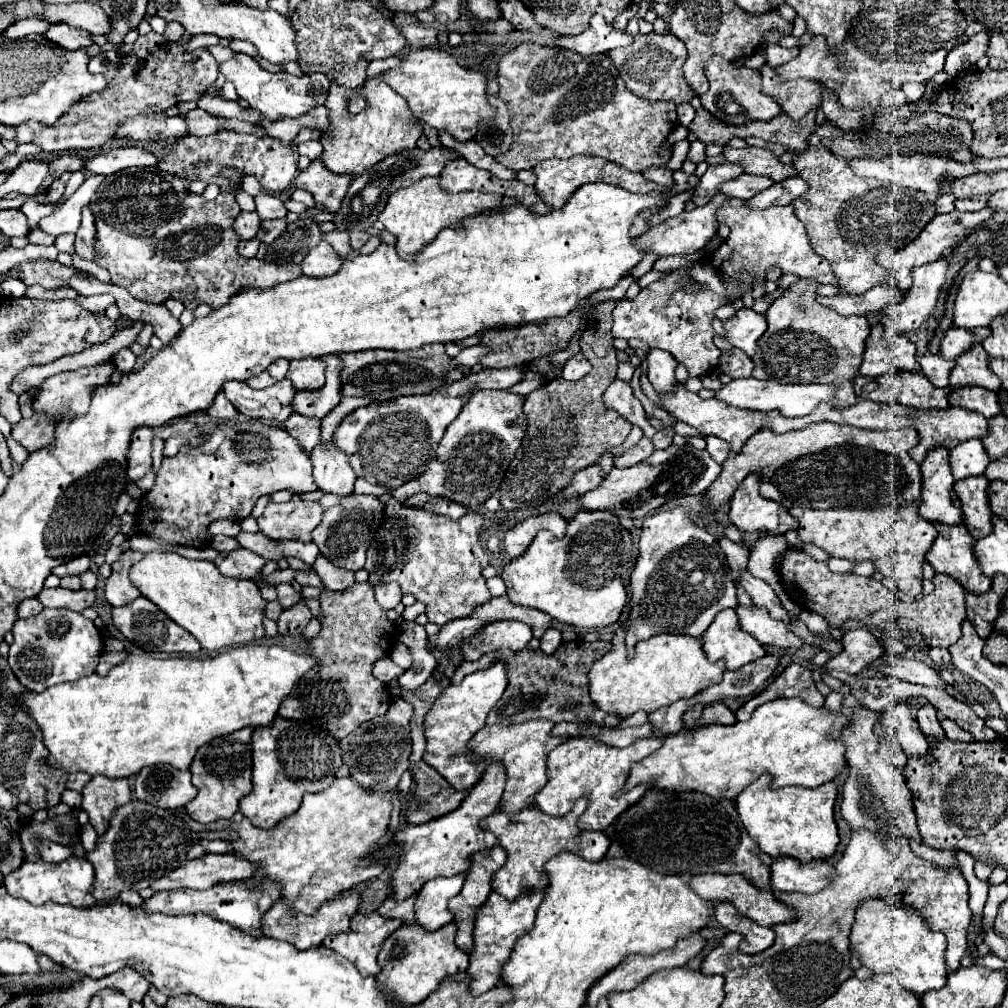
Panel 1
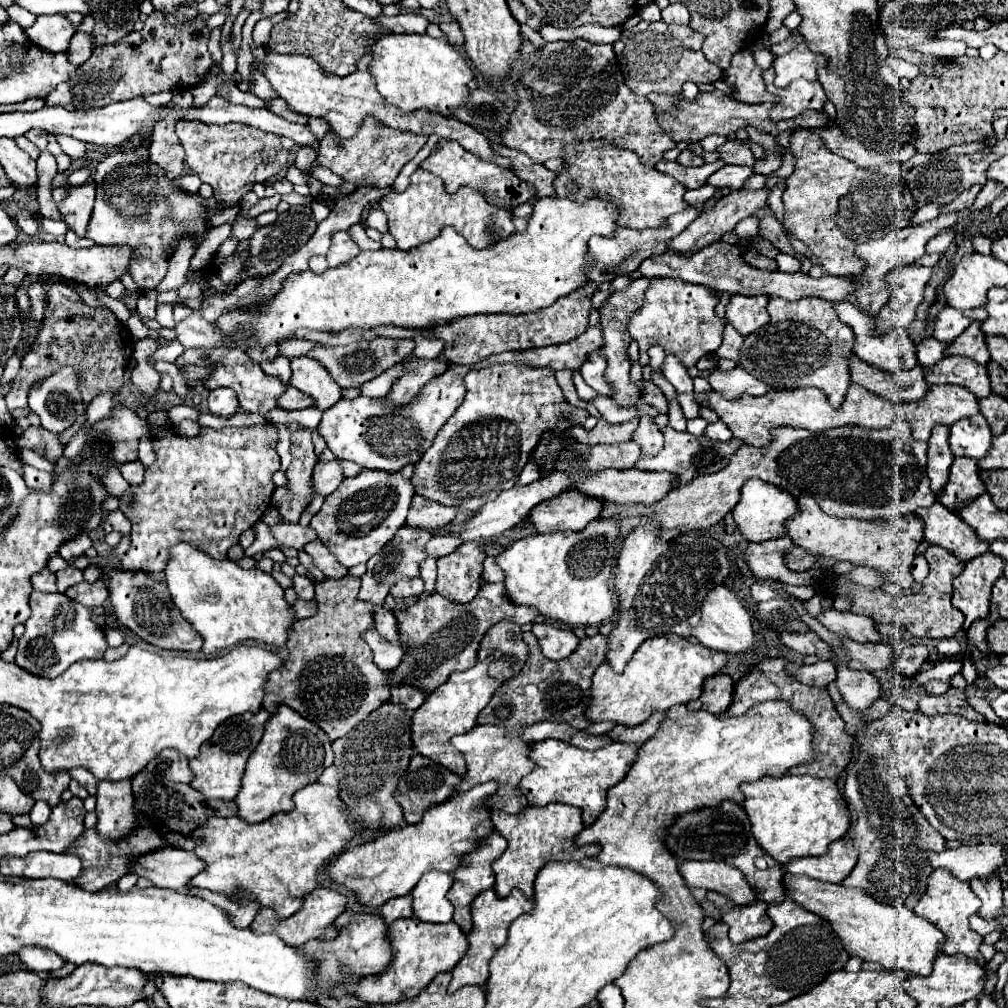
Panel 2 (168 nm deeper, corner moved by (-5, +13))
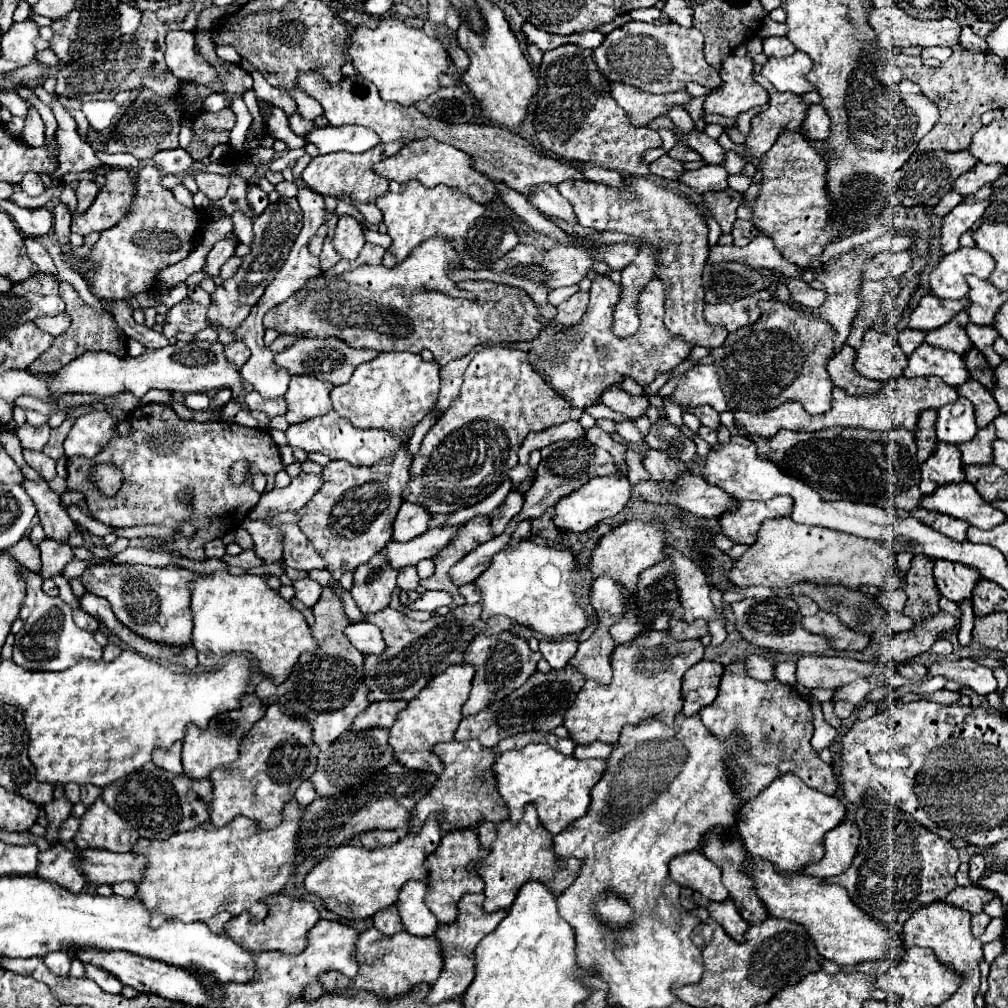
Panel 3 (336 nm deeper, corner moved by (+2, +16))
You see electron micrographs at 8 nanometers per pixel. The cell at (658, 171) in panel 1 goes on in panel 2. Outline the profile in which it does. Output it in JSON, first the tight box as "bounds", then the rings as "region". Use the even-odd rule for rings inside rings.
{"bounds":[655,159,723,189],"region":[[[661,159],[661,161],[655,165],[655,169],[659,169],[661,173],[667,173],[667,175],[675,177],[685,189],[697,189],[697,187],[705,185],[707,177],[709,177],[713,171],[721,169],[721,167],[723,167],[721,161],[717,161],[717,163],[705,163],[705,165],[701,165],[701,167],[683,167],[683,165],[679,165],[677,161],[665,161],[665,159]]]}

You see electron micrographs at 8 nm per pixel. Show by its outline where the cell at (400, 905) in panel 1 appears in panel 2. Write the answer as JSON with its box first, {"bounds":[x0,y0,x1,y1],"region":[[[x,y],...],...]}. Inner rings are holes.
{"bounds":[381,895,413,925],"region":[[[411,895],[407,897],[399,897],[399,899],[391,899],[381,907],[381,919],[389,925],[395,919],[407,919],[413,917],[413,907],[411,907]]]}

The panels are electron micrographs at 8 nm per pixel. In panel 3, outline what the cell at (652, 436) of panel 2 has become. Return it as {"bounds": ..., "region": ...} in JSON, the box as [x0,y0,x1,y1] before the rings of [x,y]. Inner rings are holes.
{"bounds":[642,448,686,486],"region":[[[654,448],[644,450],[642,464],[650,472],[650,476],[654,480],[660,480],[660,484],[664,484],[664,486],[668,482],[672,482],[680,472],[686,472],[686,466],[680,464],[680,462],[672,462],[672,458],[668,456],[668,452],[654,450]]]}

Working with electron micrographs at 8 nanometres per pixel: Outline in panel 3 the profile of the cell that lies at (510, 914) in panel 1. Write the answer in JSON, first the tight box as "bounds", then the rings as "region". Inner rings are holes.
{"bounds":[426,894,506,1004],"region":[[[464,894],[458,902],[458,918],[454,924],[448,924],[448,926],[440,926],[436,936],[438,940],[442,942],[442,954],[444,954],[444,968],[442,968],[442,974],[440,978],[434,982],[426,1002],[428,1004],[440,1004],[440,1002],[446,1002],[446,1000],[456,1000],[460,998],[466,988],[470,986],[470,980],[474,978],[474,948],[478,946],[478,942],[490,934],[498,924],[500,920],[506,916],[506,910],[496,910],[492,914],[484,912],[482,908],[482,902],[484,902],[484,894]]]}

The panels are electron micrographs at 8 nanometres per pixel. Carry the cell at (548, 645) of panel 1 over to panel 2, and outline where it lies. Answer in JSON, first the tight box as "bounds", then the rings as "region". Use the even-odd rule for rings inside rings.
{"bounds":[533,623,579,661],"region":[[[551,623],[533,625],[533,635],[537,637],[543,655],[551,661],[567,659],[579,647],[579,639],[571,629],[561,629]]]}

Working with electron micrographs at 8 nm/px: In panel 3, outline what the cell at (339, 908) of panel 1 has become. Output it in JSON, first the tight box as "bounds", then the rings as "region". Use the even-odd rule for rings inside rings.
{"bounds":[226,894,320,954],"region":[[[274,894],[266,898],[268,904],[268,916],[264,922],[254,924],[252,916],[248,912],[242,912],[240,916],[234,916],[228,924],[226,924],[226,934],[244,944],[244,948],[252,950],[252,952],[264,952],[264,950],[280,950],[280,952],[290,952],[290,954],[300,954],[306,948],[308,942],[308,930],[320,920],[320,914],[316,910],[316,906],[308,900],[294,900],[290,896],[284,894]]]}

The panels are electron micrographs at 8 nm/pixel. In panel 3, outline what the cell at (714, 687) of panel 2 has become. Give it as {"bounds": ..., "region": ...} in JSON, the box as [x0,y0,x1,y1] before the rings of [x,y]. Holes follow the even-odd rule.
{"bounds":[682,660,724,716],"region":[[[702,660],[684,674],[684,682],[682,682],[682,696],[684,696],[682,714],[684,716],[698,714],[704,706],[714,702],[722,672],[724,668],[718,662]]]}

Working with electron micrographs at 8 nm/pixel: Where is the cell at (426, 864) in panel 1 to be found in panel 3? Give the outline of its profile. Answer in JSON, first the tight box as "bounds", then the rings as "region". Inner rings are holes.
{"bounds":[304,816,444,918],"region":[[[430,816],[418,832],[410,832],[396,844],[368,850],[362,846],[342,844],[334,848],[330,856],[318,862],[306,876],[304,886],[308,892],[318,894],[326,908],[344,918],[368,918],[378,910],[384,910],[398,900],[400,888],[408,880],[426,880],[428,870],[424,866],[426,856],[430,856],[444,836],[438,816]]]}

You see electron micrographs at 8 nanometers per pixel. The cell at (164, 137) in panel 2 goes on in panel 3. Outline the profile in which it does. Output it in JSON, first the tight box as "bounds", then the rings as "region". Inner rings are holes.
{"bounds":[62,164,202,300],"region":[[[146,164],[140,174],[138,174],[138,192],[136,192],[136,200],[130,204],[130,210],[126,214],[126,218],[122,220],[122,224],[106,230],[100,240],[92,246],[92,252],[82,258],[82,256],[72,256],[72,254],[64,254],[62,252],[62,260],[74,270],[78,272],[82,278],[88,280],[90,284],[90,292],[98,298],[108,298],[108,300],[122,300],[126,296],[132,296],[136,292],[144,292],[144,290],[150,290],[152,284],[154,284],[154,278],[156,274],[166,268],[166,266],[172,266],[176,262],[180,262],[182,258],[186,258],[194,246],[196,246],[196,236],[202,228],[200,224],[200,218],[198,218],[198,212],[194,210],[188,210],[184,208],[182,204],[176,202],[174,194],[170,190],[166,190],[162,184],[160,184],[160,178],[162,178],[162,170],[154,164]],[[80,262],[90,262],[92,266],[90,268],[80,268]]]}

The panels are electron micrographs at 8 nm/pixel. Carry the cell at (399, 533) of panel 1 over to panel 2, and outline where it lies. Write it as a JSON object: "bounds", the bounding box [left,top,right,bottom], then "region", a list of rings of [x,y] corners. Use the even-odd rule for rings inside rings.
{"bounds":[359,525,453,605],"region":[[[453,525],[443,527],[443,531],[415,531],[415,527],[401,527],[395,537],[391,539],[391,543],[387,543],[387,547],[383,547],[383,551],[379,551],[377,555],[373,555],[367,561],[367,573],[361,577],[361,591],[359,591],[359,599],[363,601],[371,601],[375,605],[383,605],[385,597],[389,595],[389,589],[401,581],[401,579],[413,579],[419,575],[419,565],[421,561],[427,557],[423,555],[423,545],[427,543],[427,539],[431,539],[431,535],[449,535],[453,531]]]}

